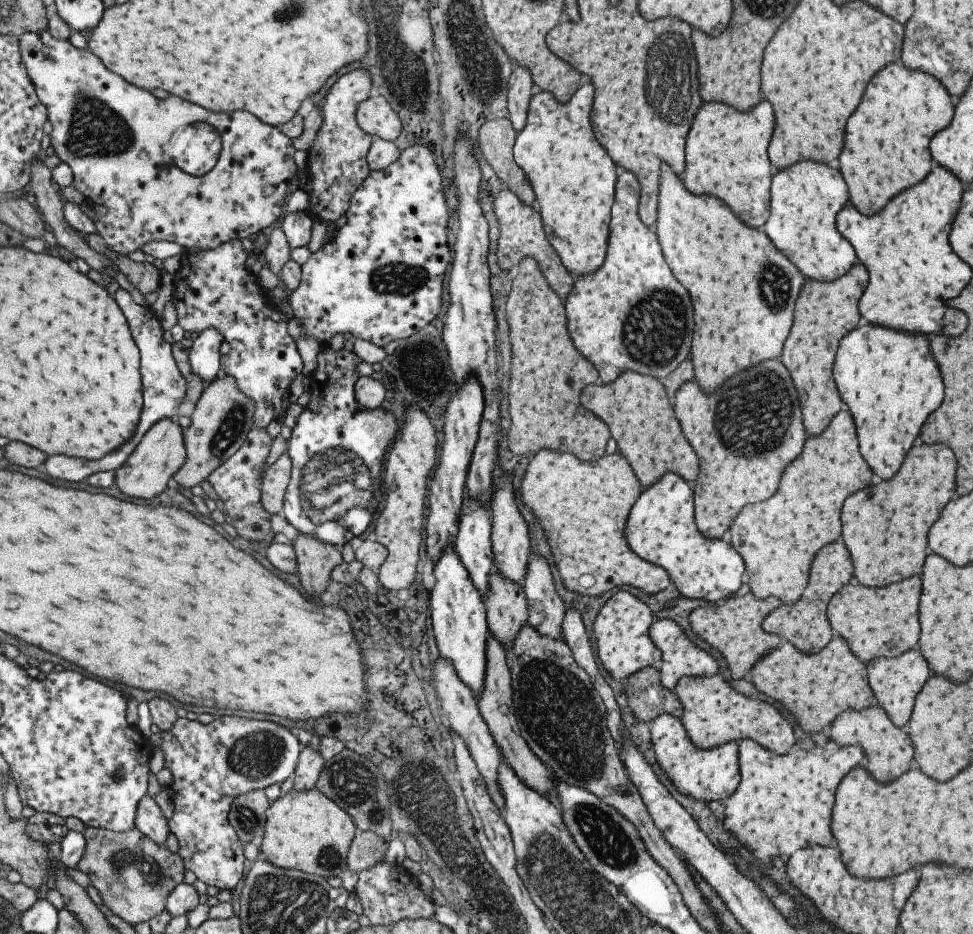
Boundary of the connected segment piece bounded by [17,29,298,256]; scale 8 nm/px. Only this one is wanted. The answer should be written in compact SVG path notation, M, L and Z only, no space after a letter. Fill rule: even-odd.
M46 29L43 32L39 32L39 34L37 32L27 32L27 34L19 36L17 40L21 61L27 72L26 76L29 76L29 80L31 80L31 84L34 87L36 99L45 108L47 120L51 123L52 129L49 137L51 140L50 146L55 152L54 155L59 158L60 162L65 163L70 168L73 188L83 196L84 202L95 212L95 218L91 219L91 222L93 222L95 234L101 238L100 248L106 248L111 250L111 252L115 252L115 254L121 254L121 256L128 256L128 253L141 250L141 246L145 246L149 242L170 241L181 247L183 251L189 248L208 250L216 248L219 244L229 240L241 240L242 238L259 234L260 230L275 224L284 214L283 205L287 200L285 197L287 196L287 186L295 178L295 173L298 169L294 164L295 151L291 144L292 140L287 139L287 136L281 134L277 128L263 124L263 122L260 122L255 116L246 111L215 113L181 98L175 98L175 96L168 96L164 100L158 100L148 91L136 88L128 84L123 78L109 72L94 54L87 49L74 48L68 40L55 40L51 38L51 34ZM195 122L205 122L211 128L215 128L221 143L221 155L217 160L217 164L203 178L187 176L177 166L163 166L163 154L167 154L168 141L173 132L177 128L183 128L183 125L194 124Z

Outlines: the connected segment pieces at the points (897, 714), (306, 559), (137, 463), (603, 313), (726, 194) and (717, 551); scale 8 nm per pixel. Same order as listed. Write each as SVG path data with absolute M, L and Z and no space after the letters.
M917 650L905 652L899 658L889 658L889 660L879 658L867 664L867 678L869 678L869 688L873 690L874 700L897 728L907 724L911 708L913 708L913 698L919 692L919 688L925 684L927 676L929 676L929 668Z
M299 532L291 545L295 554L296 575L299 577L303 590L309 596L319 596L323 590L334 588L330 581L330 573L333 566L338 566L342 562L340 549L325 542L319 542L319 538L301 534Z
M163 418L143 434L139 444L135 444L133 452L129 452L127 460L113 472L115 484L121 492L125 492L125 496L153 498L165 490L169 478L173 477L185 461L182 430L175 420Z
M631 172L619 174L603 264L591 274L577 276L563 301L571 342L593 364L603 384L611 384L625 370L660 381L689 354L693 330L691 300L671 276L653 229L639 220L639 191L637 178Z
M759 102L751 112L745 114L739 114L721 103L701 106L685 140L683 184L687 192L693 196L715 196L723 200L743 224L759 228L769 214L771 164L765 150L771 134L773 110L767 102Z
M665 472L657 482L643 488L641 494L629 510L625 534L627 546L633 554L643 558L650 564L663 568L669 576L670 583L685 598L699 598L707 602L717 603L735 594L741 584L744 562L731 546L725 546L721 540L707 540L695 527L693 516L693 492L691 485L679 478L675 472Z

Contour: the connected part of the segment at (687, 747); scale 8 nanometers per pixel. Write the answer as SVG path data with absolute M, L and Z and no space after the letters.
M659 714L651 722L651 745L659 768L671 780L671 784L685 796L695 800L722 802L731 796L740 781L738 748L735 741L711 749L696 748L688 739L681 722L673 716Z

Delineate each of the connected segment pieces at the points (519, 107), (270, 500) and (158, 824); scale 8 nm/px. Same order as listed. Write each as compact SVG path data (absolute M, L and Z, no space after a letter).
M515 66L507 78L507 114L511 127L517 134L526 122L526 113L531 99L531 74L523 66Z
M285 452L271 464L262 476L260 485L260 504L269 515L280 514L285 495L285 488L289 483L291 462Z
M149 796L139 798L135 806L134 828L155 844L164 844L169 828L161 810Z

